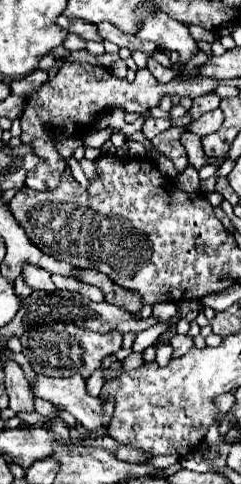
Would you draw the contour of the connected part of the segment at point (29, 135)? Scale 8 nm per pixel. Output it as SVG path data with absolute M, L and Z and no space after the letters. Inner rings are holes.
M63 64L63 68L57 72L57 76L55 76L53 80L49 80L47 84L43 84L37 92L33 92L33 94L29 96L27 106L25 106L25 110L23 110L21 118L19 118L19 120L21 120L21 130L23 130L21 142L27 144L27 146L31 146L33 154L39 156L39 164L37 164L35 170L31 170L31 172L27 174L25 186L29 186L29 188L33 188L33 190L53 190L53 188L57 188L57 186L61 184L61 176L63 176L63 172L65 172L67 162L65 162L65 158L57 152L55 140L57 140L59 136L65 136L65 138L67 138L67 136L75 136L75 134L79 134L79 132L89 132L89 130L93 128L95 120L97 120L103 112L121 108L123 112L139 112L139 114L145 114L147 108L159 106L161 98L165 98L165 96L175 96L175 94L177 94L179 98L185 98L185 96L187 96L187 98L195 100L197 96L211 92L217 84L223 84L223 82L201 80L201 78L191 78L191 80L173 78L171 82L159 82L149 70L137 70L137 78L135 78L135 82L131 84L131 82L127 82L127 80L121 80L121 78L113 76L111 70L107 70L107 68L103 68L103 66L93 66L93 64Z

